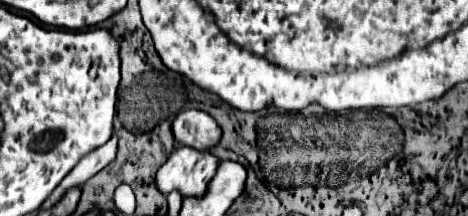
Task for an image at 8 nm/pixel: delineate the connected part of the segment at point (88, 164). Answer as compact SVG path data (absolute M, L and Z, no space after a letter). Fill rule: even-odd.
M112 136L110 142L106 142L98 150L92 150L90 154L86 154L86 158L82 158L82 162L78 162L78 166L74 166L74 170L58 184L58 188L54 192L62 194L62 198L64 198L70 188L82 188L86 184L86 180L96 176L104 166L108 166L114 160L116 142L118 142L116 136Z

